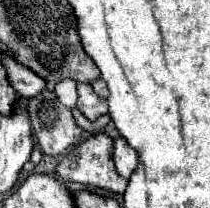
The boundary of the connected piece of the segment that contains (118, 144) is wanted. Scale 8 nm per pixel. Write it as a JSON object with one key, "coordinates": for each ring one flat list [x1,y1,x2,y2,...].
{"coordinates":[[117,136,113,140,113,160,115,160,117,172,123,178,129,178,131,170,135,170,135,166,137,166,137,152,127,144,127,140]]}

